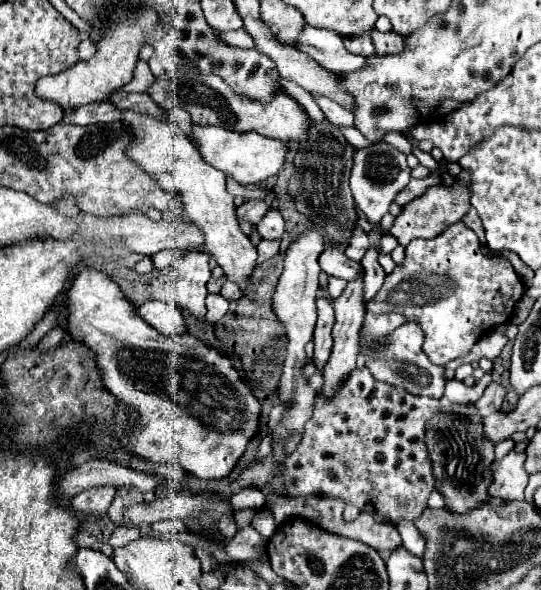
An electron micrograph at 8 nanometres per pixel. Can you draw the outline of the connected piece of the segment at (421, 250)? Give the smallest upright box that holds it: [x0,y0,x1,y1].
[359,222,525,364]

